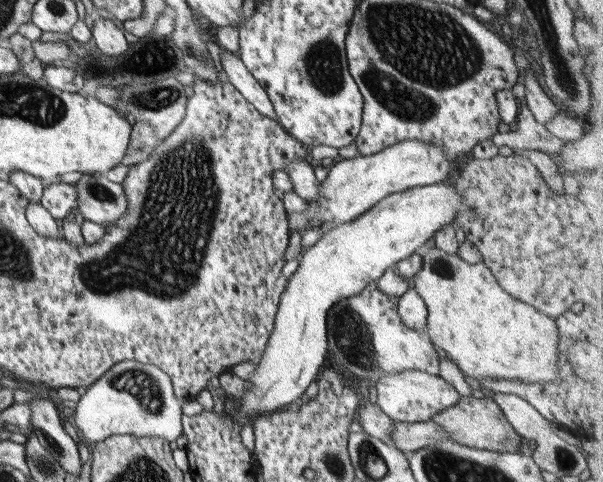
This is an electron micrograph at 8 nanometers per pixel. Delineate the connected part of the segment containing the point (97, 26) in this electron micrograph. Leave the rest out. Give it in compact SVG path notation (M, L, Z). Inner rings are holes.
M100 19L99 21L88 20L88 22L92 29L95 45L105 55L119 57L131 47L131 44L125 39L124 31L117 27L113 21Z

